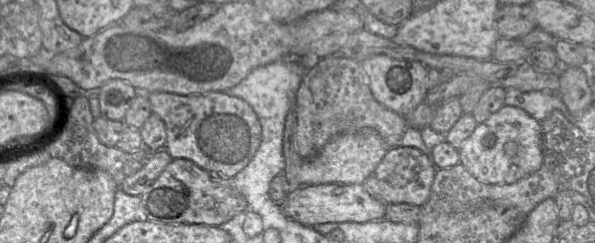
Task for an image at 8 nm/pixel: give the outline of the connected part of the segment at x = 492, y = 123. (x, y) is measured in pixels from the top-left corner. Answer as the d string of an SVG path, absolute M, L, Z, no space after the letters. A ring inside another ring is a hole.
M504 105L475 128L459 149L460 162L477 180L512 184L543 167L542 130L539 121L524 110Z

